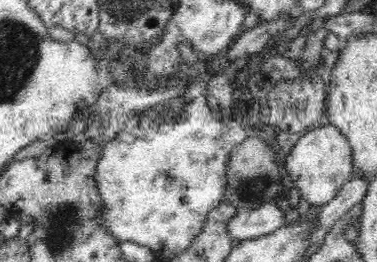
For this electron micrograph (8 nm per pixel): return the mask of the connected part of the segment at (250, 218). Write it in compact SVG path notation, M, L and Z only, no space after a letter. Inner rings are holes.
M267 202L252 210L240 208L238 217L230 224L233 239L239 241L273 233L287 221L287 209L276 202Z

